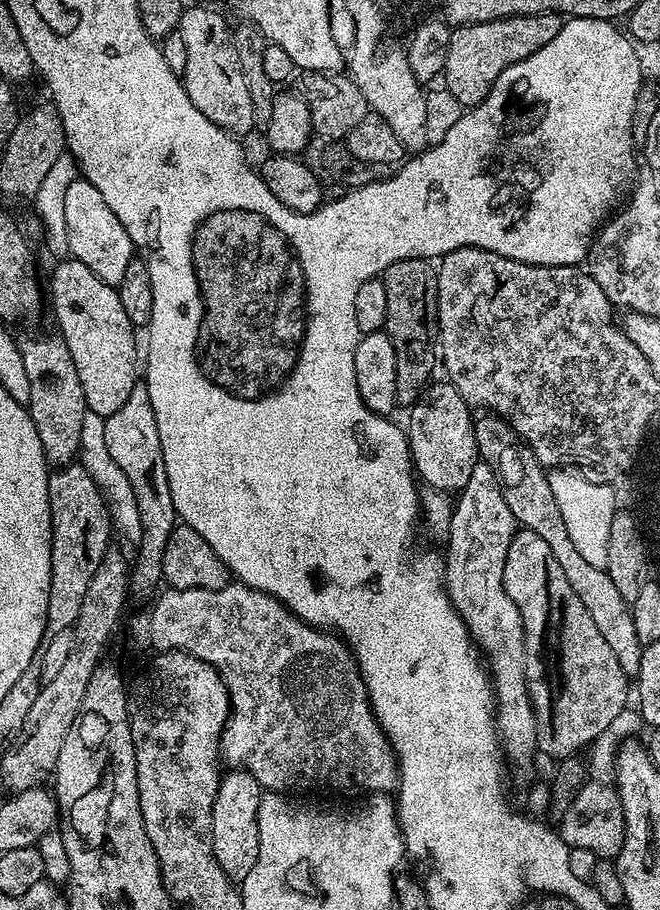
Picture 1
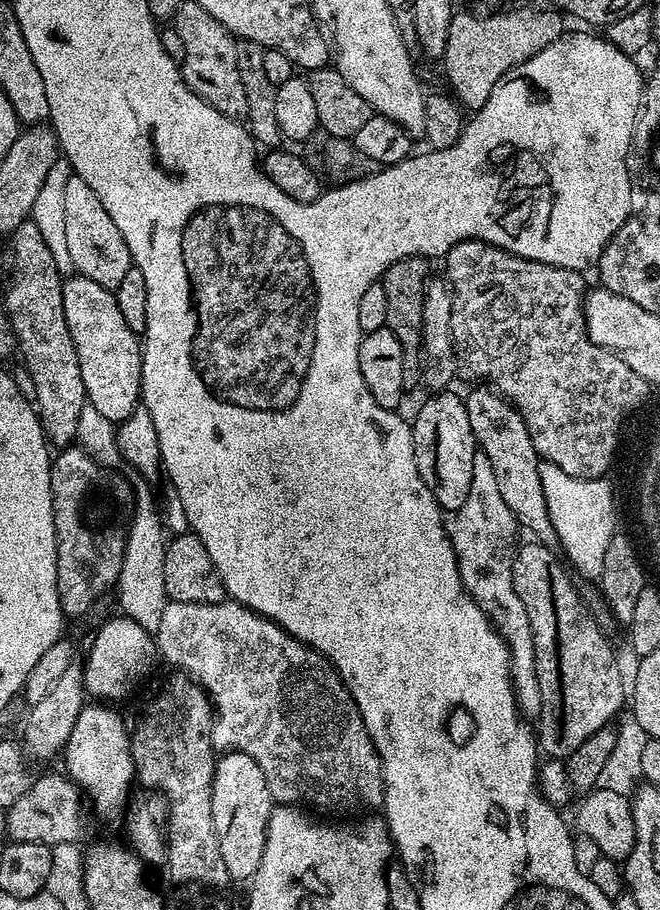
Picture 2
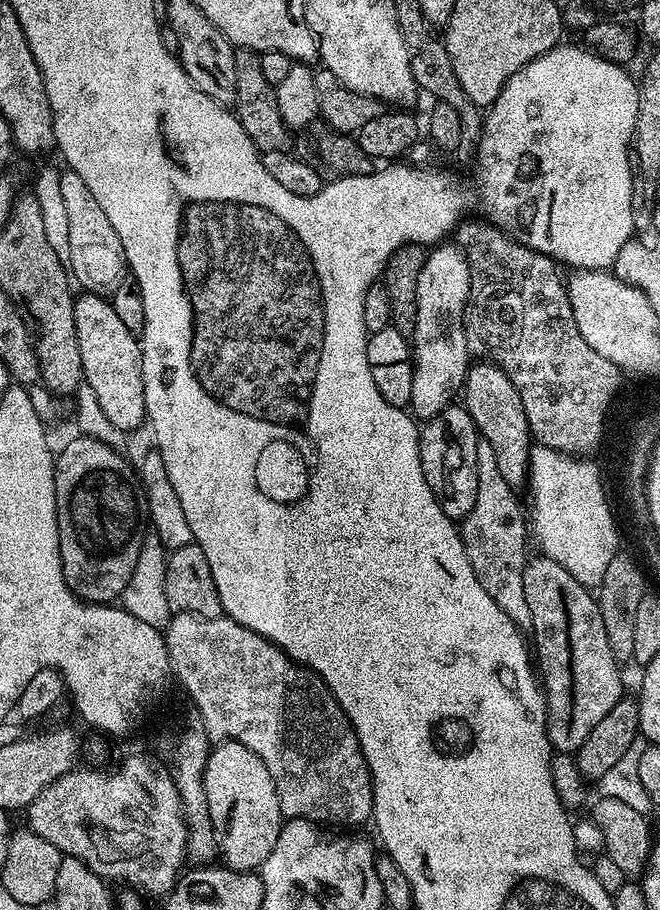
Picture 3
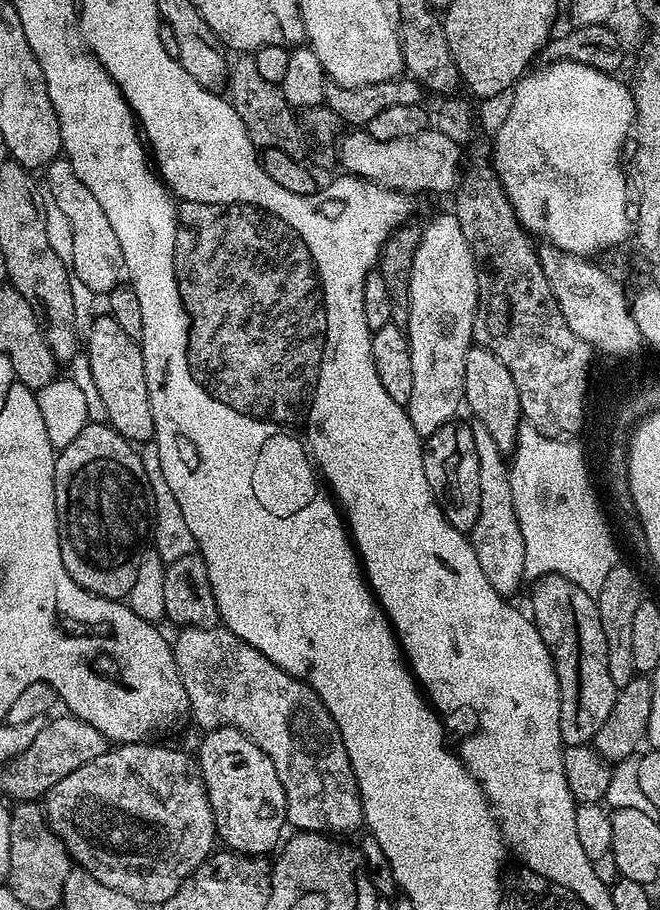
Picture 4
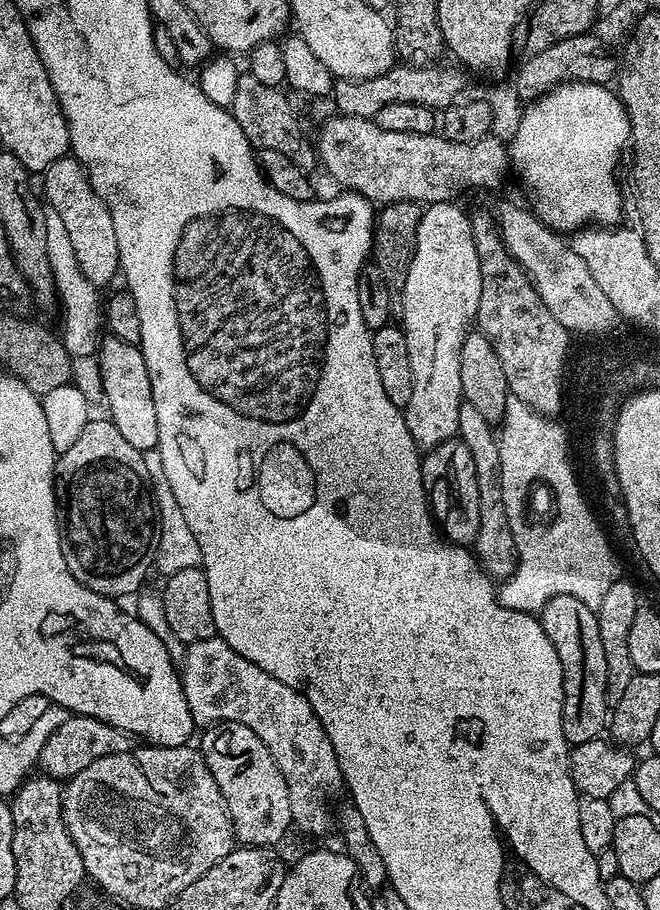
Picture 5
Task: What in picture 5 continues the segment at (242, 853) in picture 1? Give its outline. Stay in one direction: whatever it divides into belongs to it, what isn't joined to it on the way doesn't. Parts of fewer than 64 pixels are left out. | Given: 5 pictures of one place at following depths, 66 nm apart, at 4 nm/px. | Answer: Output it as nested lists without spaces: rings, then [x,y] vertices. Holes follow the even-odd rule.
[[[221,720],[219,724],[213,724],[203,729],[204,737],[198,741],[198,747],[204,753],[206,766],[210,766],[210,774],[214,774],[214,782],[218,782],[218,790],[224,799],[224,808],[228,817],[232,820],[232,831],[235,839],[241,845],[254,848],[266,848],[279,845],[279,840],[287,834],[292,824],[290,814],[290,790],[286,786],[286,778],[282,770],[278,770],[278,762],[274,762],[274,754],[250,730],[250,726],[242,726],[242,722],[230,722]]]

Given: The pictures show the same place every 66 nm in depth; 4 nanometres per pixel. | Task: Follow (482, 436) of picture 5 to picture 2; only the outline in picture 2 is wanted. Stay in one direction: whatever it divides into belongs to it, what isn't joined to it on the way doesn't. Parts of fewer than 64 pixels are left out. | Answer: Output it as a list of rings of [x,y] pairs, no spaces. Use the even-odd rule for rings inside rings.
[[[477,451],[474,458],[474,478],[470,478],[470,490],[466,502],[454,513],[450,520],[450,535],[454,554],[458,558],[458,570],[464,583],[464,590],[471,594],[474,602],[492,621],[493,628],[508,643],[508,653],[512,659],[512,691],[516,694],[516,704],[528,718],[540,715],[542,694],[538,690],[538,674],[534,666],[534,630],[530,630],[530,618],[518,590],[514,590],[512,567],[518,547],[518,525],[516,515],[506,506],[490,458]]]

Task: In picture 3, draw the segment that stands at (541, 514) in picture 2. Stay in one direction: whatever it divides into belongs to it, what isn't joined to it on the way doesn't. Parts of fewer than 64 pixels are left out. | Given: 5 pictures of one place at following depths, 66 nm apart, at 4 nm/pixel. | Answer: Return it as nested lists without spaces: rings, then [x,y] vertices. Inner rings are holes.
[[[473,363],[464,375],[462,406],[470,414],[479,439],[490,442],[502,478],[506,478],[512,489],[523,489],[528,479],[528,463],[534,441],[522,398],[518,398],[518,390],[514,390],[514,382],[510,382],[510,378],[506,378],[506,374],[496,364]]]

